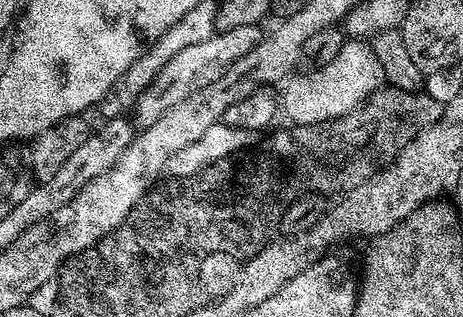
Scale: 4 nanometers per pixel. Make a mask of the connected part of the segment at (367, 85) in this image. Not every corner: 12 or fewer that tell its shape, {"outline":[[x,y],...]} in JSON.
{"outline":[[345,39],[326,66],[283,85],[292,124],[360,107],[385,83],[371,43]]}

